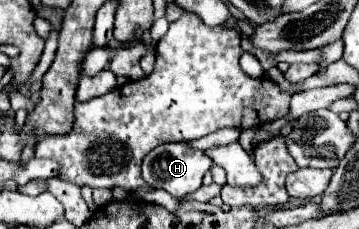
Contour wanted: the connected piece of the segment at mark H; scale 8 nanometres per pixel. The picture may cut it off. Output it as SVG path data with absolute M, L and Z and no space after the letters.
M181 142L159 144L151 152L147 152L147 156L143 158L141 176L147 182L147 186L161 188L161 190L167 190L175 198L183 198L183 196L195 192L201 186L201 180L203 180L205 172L211 168L211 164L213 164L211 158L205 156L203 150L195 150L195 148L181 144Z

